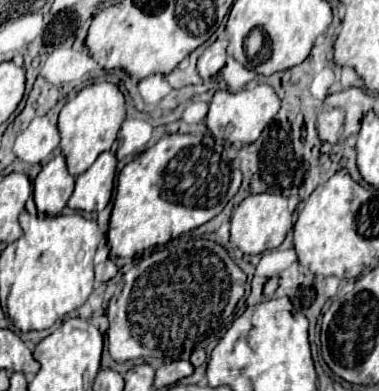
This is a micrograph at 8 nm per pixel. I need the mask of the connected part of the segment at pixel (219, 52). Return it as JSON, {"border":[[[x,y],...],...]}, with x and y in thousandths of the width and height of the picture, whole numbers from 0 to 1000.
{"border":[[[596,95],[570,100],[522,146],[522,187],[528,187],[533,202],[565,197],[596,166],[596,115],[602,115],[602,100]]]}

